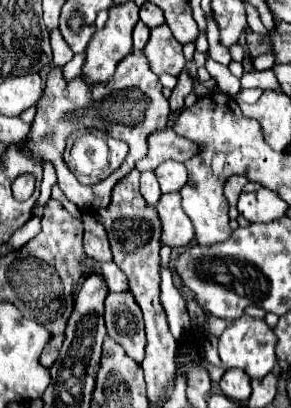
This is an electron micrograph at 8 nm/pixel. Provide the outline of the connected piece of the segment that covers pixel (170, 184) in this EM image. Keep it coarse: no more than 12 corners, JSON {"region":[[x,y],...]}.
{"region":[[162,163],[154,173],[162,193],[188,181],[184,163]]}

